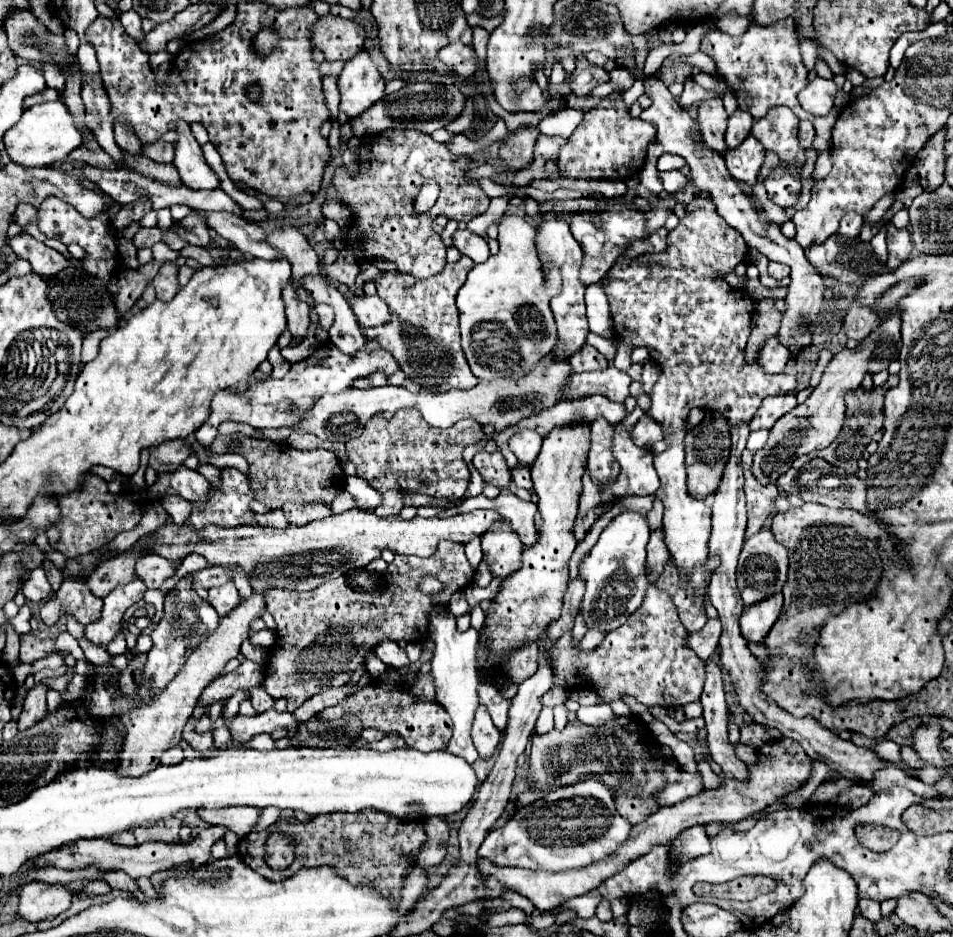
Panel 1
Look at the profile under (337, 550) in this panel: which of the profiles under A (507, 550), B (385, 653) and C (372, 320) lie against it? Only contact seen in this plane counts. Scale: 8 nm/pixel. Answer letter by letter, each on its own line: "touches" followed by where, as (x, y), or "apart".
A: touches (490, 527)
B: apart
C: apart

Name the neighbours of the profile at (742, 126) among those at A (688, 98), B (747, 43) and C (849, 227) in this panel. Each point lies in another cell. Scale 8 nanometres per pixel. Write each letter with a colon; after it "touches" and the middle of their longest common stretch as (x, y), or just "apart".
A: apart
B: touches (748, 112)
C: apart

